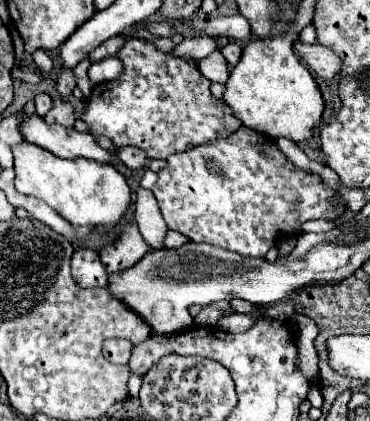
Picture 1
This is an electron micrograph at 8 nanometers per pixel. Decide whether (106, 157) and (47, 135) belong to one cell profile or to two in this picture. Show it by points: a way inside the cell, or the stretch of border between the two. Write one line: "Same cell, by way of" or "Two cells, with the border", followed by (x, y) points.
Same cell, by way of (77, 144)

